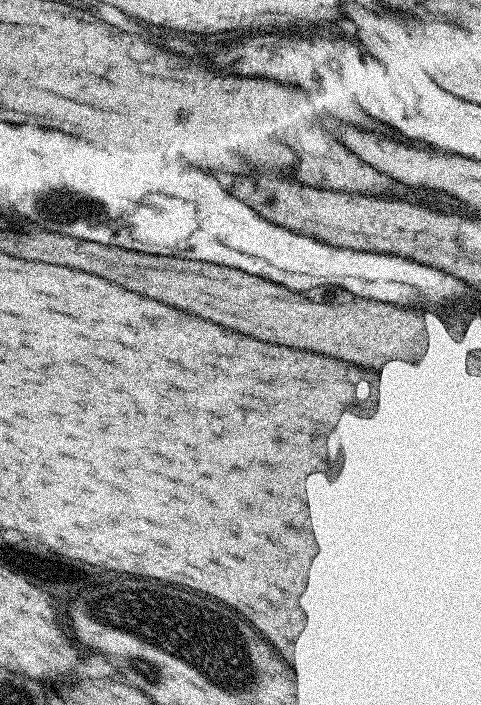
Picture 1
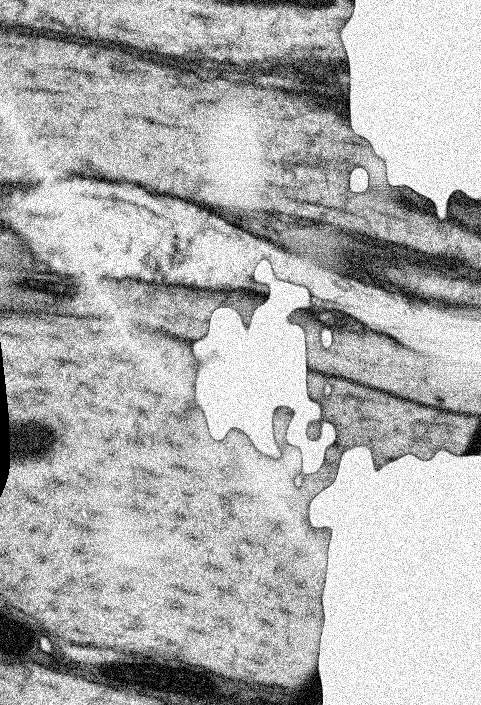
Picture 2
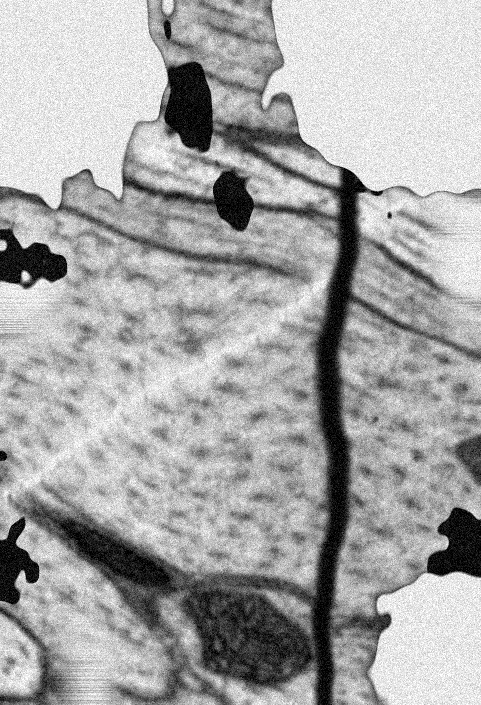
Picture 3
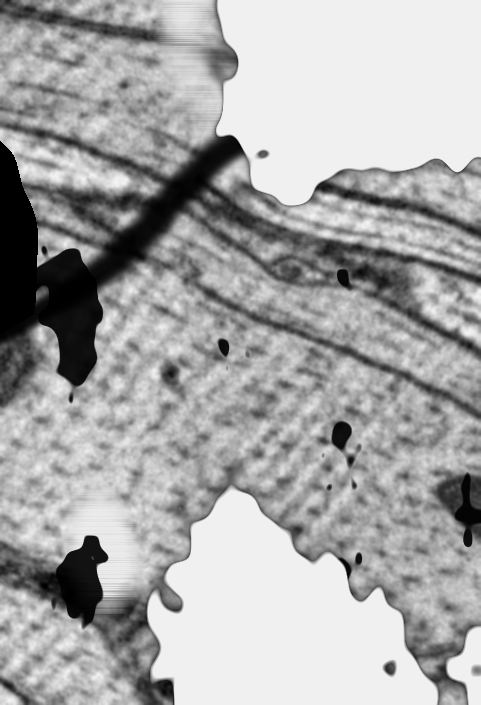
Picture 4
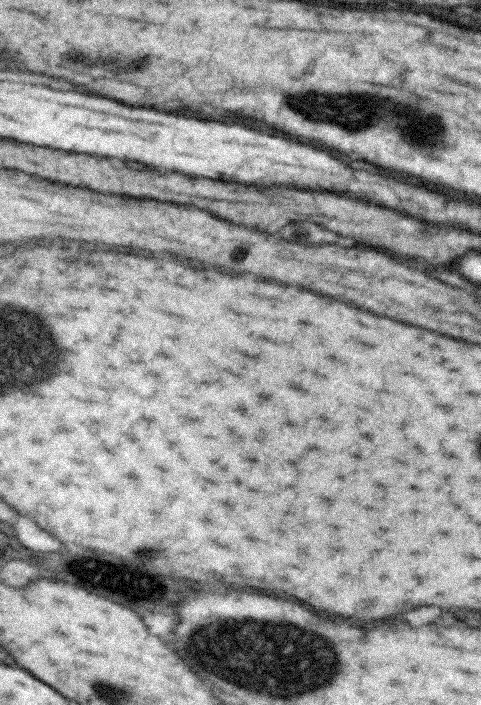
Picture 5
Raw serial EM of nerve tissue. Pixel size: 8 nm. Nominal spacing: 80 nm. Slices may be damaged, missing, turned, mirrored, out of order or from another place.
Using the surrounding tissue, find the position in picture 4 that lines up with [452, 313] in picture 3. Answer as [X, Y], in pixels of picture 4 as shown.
[419, 344]

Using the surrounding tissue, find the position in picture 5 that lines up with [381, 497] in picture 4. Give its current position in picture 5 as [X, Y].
[401, 449]

